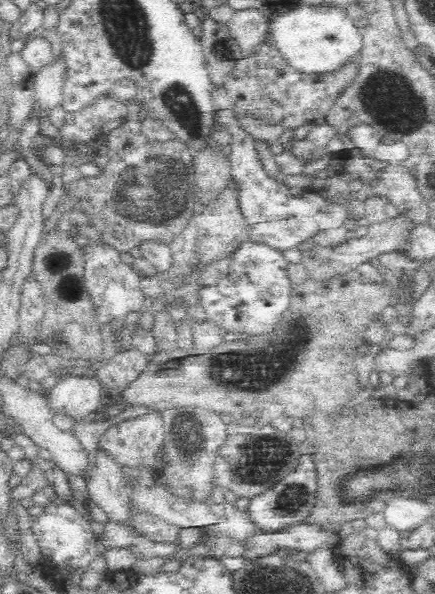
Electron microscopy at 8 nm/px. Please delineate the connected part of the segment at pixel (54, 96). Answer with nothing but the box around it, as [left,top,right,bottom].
[33,59,64,110]

